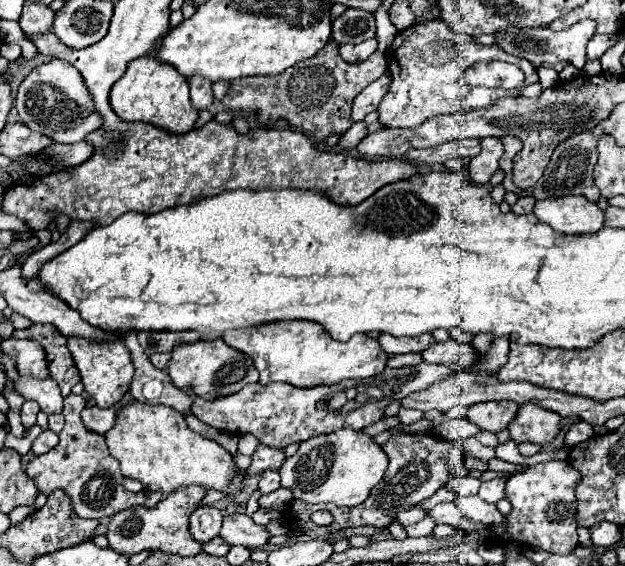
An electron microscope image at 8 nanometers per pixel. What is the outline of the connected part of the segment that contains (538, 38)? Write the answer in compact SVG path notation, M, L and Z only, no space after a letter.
M581 20L569 30L563 32L553 32L549 28L509 28L503 32L497 32L495 36L499 38L499 48L503 48L509 54L515 54L519 58L529 60L533 66L561 66L561 64L573 64L575 68L583 68L587 62L587 52L585 46L587 42L595 36L597 26L595 20Z

